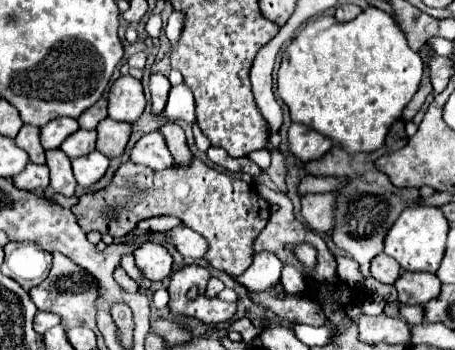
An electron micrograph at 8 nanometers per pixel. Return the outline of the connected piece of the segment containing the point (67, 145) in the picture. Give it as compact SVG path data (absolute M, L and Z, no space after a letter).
M77 130L75 134L71 134L63 144L61 150L69 156L69 158L79 158L79 156L87 156L95 150L95 132L89 130Z

